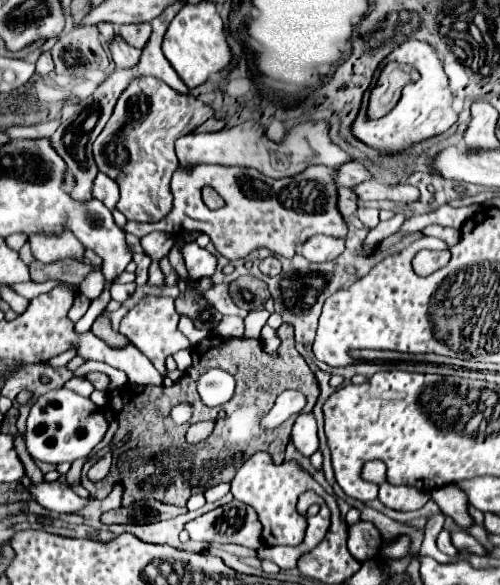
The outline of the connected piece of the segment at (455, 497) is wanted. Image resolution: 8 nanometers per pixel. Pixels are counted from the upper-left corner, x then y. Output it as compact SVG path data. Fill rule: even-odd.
M454 484L436 488L434 490L434 500L436 500L436 504L440 506L440 510L446 516L450 516L450 518L454 518L458 522L458 526L462 530L468 530L472 526L474 518L468 512L470 502L468 502L468 498L466 498L466 494L464 494L462 488L458 488Z

